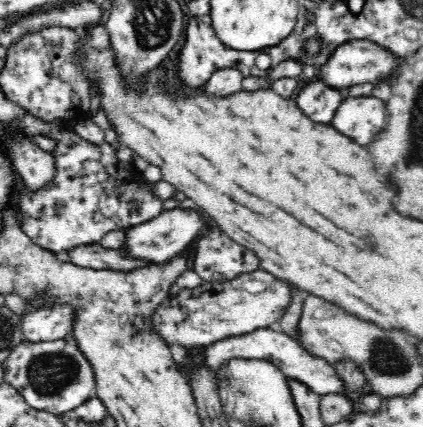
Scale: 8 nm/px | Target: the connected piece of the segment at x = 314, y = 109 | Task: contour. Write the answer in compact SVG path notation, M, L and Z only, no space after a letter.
M323 82L307 85L301 90L297 104L299 108L315 122L319 124L331 124L331 120L335 118L337 108L341 106L343 96L339 90L333 90L329 86L325 86Z

